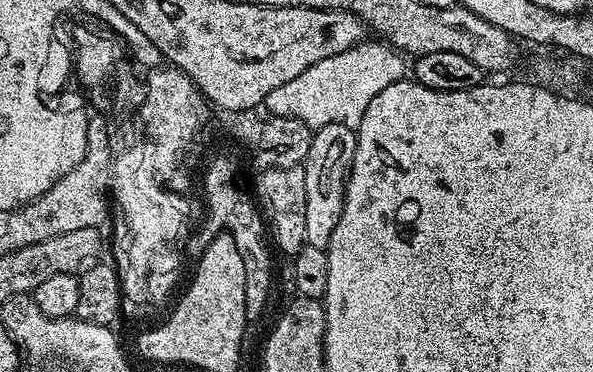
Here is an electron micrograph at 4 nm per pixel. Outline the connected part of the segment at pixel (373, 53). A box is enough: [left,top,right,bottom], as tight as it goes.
[265,42,404,130]

